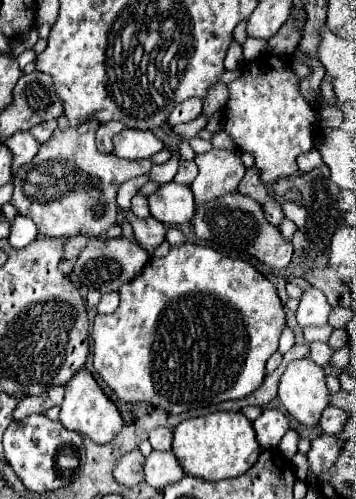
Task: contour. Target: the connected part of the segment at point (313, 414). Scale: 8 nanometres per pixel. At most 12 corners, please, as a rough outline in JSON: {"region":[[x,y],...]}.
{"region":[[286,366],[278,400],[296,422],[320,422],[330,402],[324,370]]}

